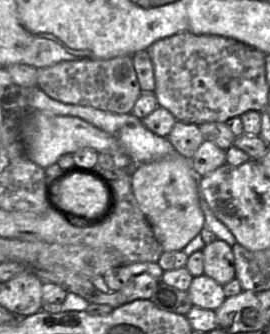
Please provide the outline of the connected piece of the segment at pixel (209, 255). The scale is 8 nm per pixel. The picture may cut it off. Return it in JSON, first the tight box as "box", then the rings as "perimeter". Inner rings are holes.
{"box":[202,239,235,285],"perimeter":[[[216,239],[202,249],[204,274],[220,285],[235,278],[235,258],[232,247],[224,240]]]}

